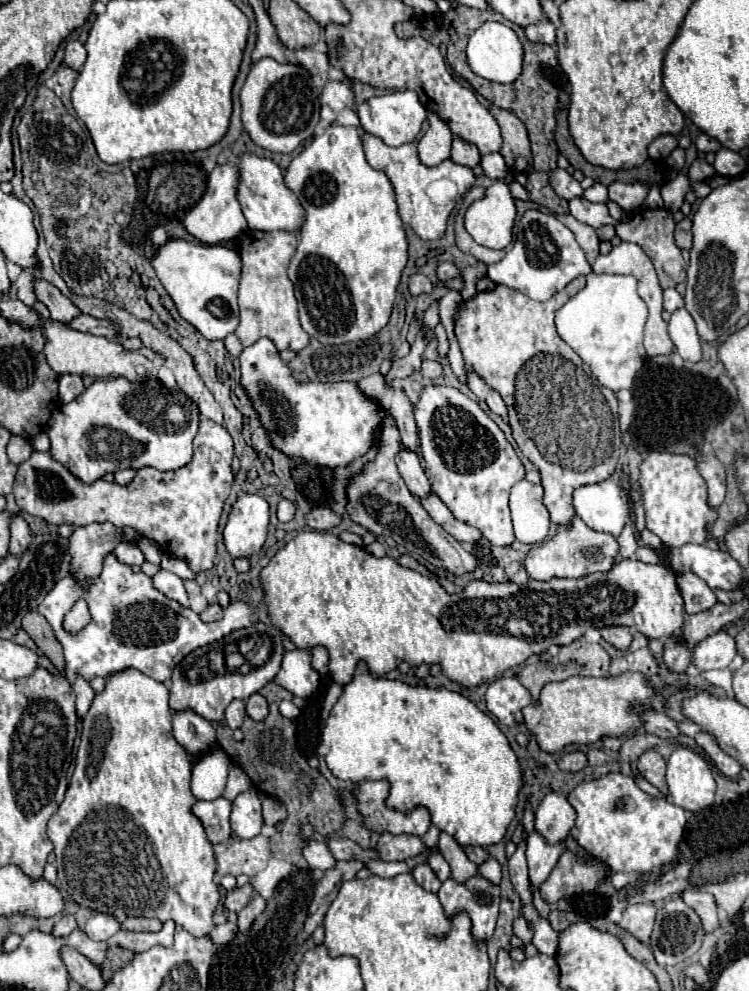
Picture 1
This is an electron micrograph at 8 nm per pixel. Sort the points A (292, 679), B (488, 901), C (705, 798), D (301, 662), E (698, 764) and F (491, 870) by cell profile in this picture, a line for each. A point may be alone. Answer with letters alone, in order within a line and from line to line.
A D
B
C E
F

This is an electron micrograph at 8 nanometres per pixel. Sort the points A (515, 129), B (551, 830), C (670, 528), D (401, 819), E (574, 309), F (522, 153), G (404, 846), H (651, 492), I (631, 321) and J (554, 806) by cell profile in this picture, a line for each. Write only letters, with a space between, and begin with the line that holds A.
A F
B J
C H
D
E I
G

